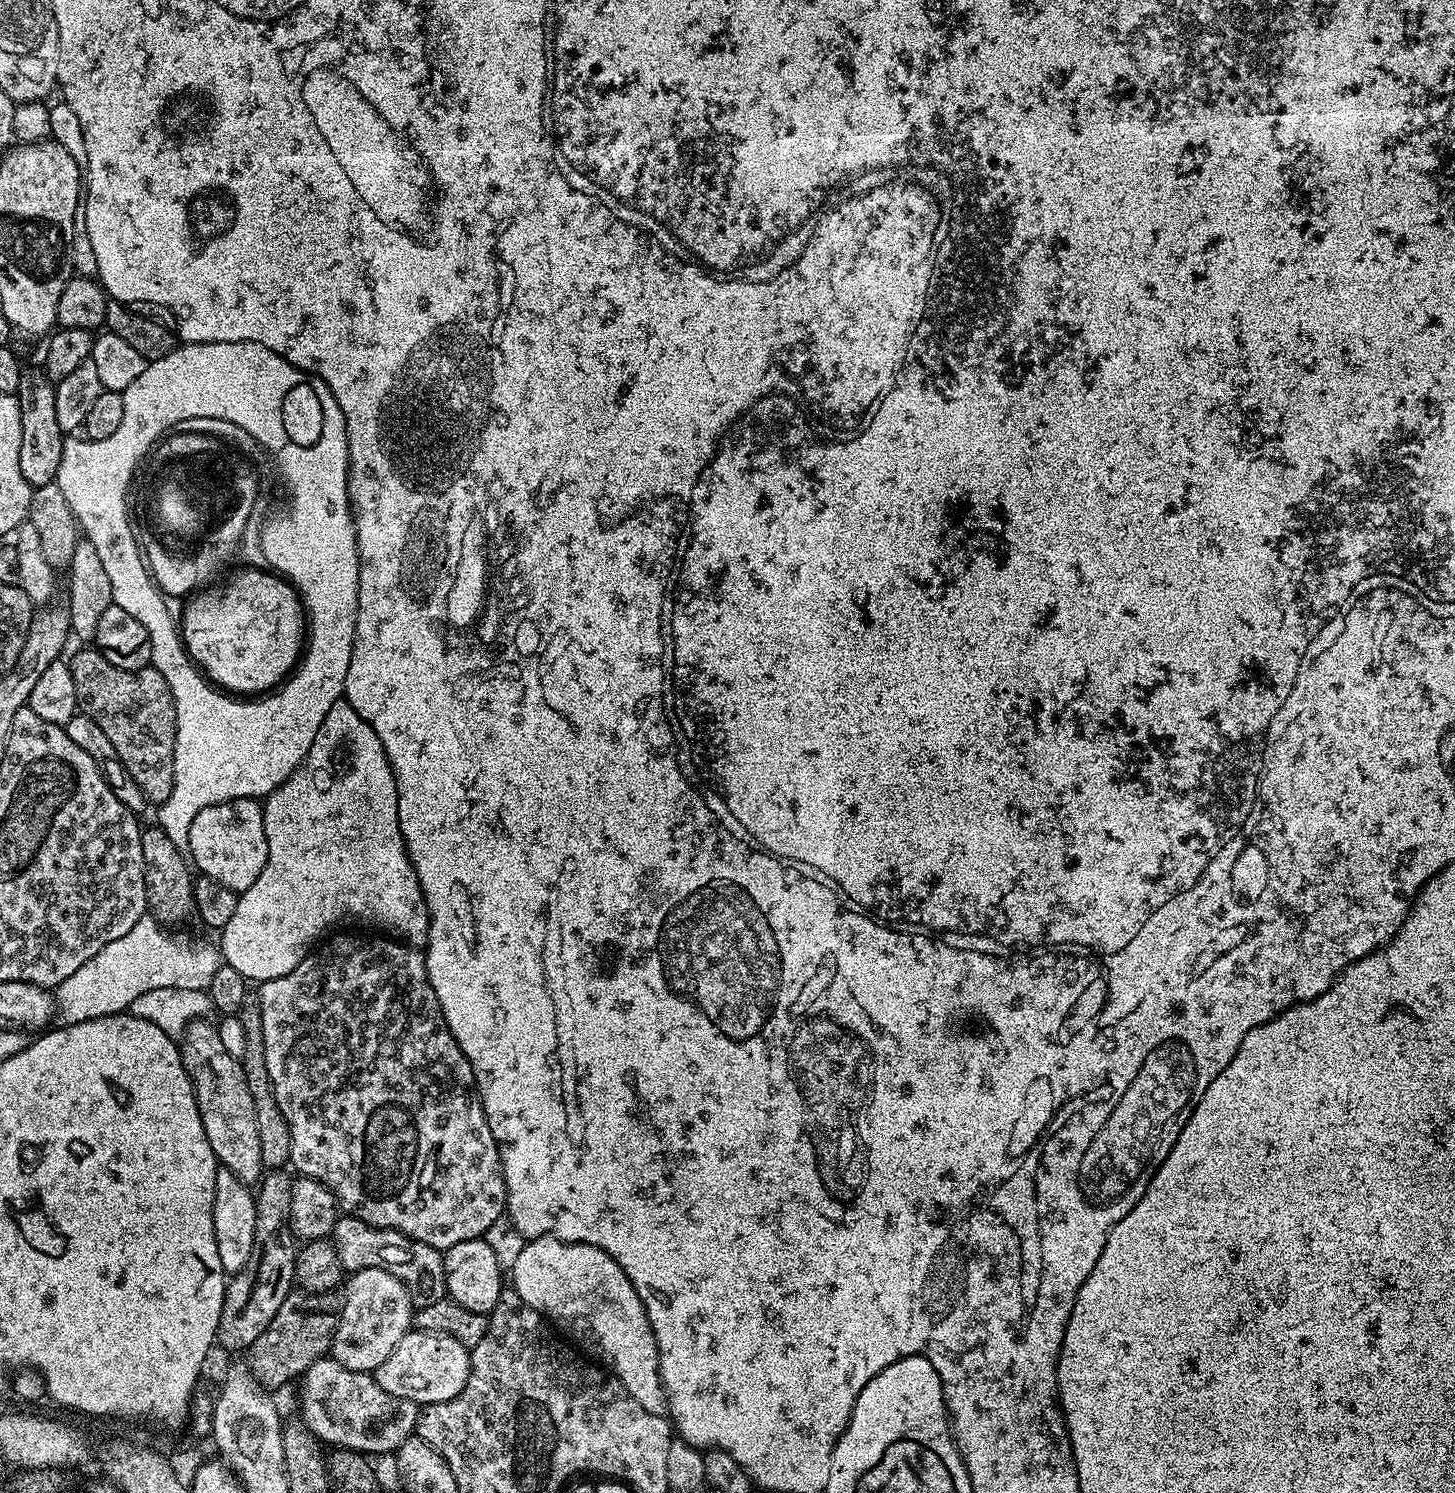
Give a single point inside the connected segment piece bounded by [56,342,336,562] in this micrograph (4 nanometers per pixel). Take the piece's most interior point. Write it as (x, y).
(242, 380)

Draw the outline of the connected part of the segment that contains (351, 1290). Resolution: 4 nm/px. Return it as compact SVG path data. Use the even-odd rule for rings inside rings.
M371 1268L351 1273L342 1288L340 1321L332 1339L331 1359L350 1370L375 1373L376 1368L390 1358L390 1350L394 1350L413 1327L411 1295L408 1285L394 1278L394 1274L386 1274L386 1270Z

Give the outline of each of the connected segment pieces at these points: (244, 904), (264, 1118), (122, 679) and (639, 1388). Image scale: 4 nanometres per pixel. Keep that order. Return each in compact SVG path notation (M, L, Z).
M342 698L338 702L334 702L334 706L330 706L330 711L327 712L326 718L322 718L322 726L318 726L318 734L296 773L286 783L278 785L263 801L263 805L266 846L268 847L266 866L262 866L262 874L258 874L258 878L254 878L254 886L239 893L238 906L234 910L234 915L219 933L218 948L222 953L223 963L234 966L234 970L238 970L238 974L242 974L244 979L249 982L282 978L282 974L290 974L290 970L294 970L294 966L298 966L298 962L302 962L309 952L313 951L314 945L321 939L319 936L327 928L332 928L335 924L342 923L343 920L353 920L356 924L369 924L372 927L369 929L380 934L387 934L389 937L407 944L409 948L423 949L427 945L430 934L430 914L424 901L424 891L418 882L418 874L408 857L408 847L404 844L398 822L396 775L392 773L392 763L388 760L388 755L378 734L374 734L372 727L358 714L358 710L354 710L354 706L350 706L348 700Z
M250 994L244 999L244 1005L240 1007L238 1015L242 1027L246 1029L246 1054L242 1058L242 1063L246 1074L246 1086L250 1086L250 1098L254 1098L254 1118L258 1122L258 1143L262 1145L262 1162L265 1169L280 1170L292 1159L290 1126L286 1122L282 1110L278 1110L278 1102L274 1102L270 1074L266 1074L262 1018L260 1017L260 1005L255 995Z
M95 647L81 648L84 649L74 653L72 660L67 661L70 674L74 674L74 690L78 690L79 711L83 715L94 718L94 722L98 722L98 727L104 731L106 738L110 738L114 750L118 750L118 758L122 766L126 766L130 778L138 782L149 805L164 804L174 790L174 746L176 745L176 707L166 678L162 678L162 674L151 666L138 670L122 670L122 666L114 666L114 662L106 662L106 658Z
M539 1236L537 1240L525 1243L522 1255L510 1270L510 1276L510 1287L518 1294L518 1298L522 1298L522 1302L526 1302L526 1306L555 1325L573 1345L579 1346L585 1353L593 1352L588 1353L593 1357L600 1356L596 1358L601 1365L608 1366L608 1363L612 1363L611 1375L622 1382L630 1398L634 1398L634 1402L638 1402L642 1410L650 1410L650 1414L659 1416L667 1413L668 1395L664 1393L662 1386L658 1346L654 1342L650 1318L646 1318L642 1298L638 1298L630 1278L626 1278L622 1266L618 1266L618 1262L614 1262L614 1258L606 1254L606 1250L589 1244L566 1244L553 1236Z

